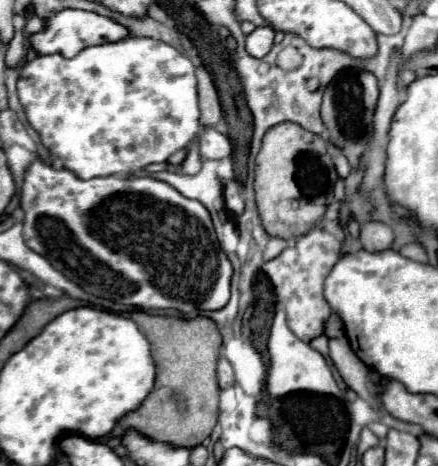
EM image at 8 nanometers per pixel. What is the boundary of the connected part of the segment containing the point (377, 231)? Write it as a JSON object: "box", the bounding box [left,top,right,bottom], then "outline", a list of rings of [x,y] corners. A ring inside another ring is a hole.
{"box":[361,222,395,252],"outline":[[[365,222],[365,224],[361,224],[361,246],[367,252],[391,250],[393,240],[395,240],[395,234],[387,224],[381,224],[381,222]]]}

